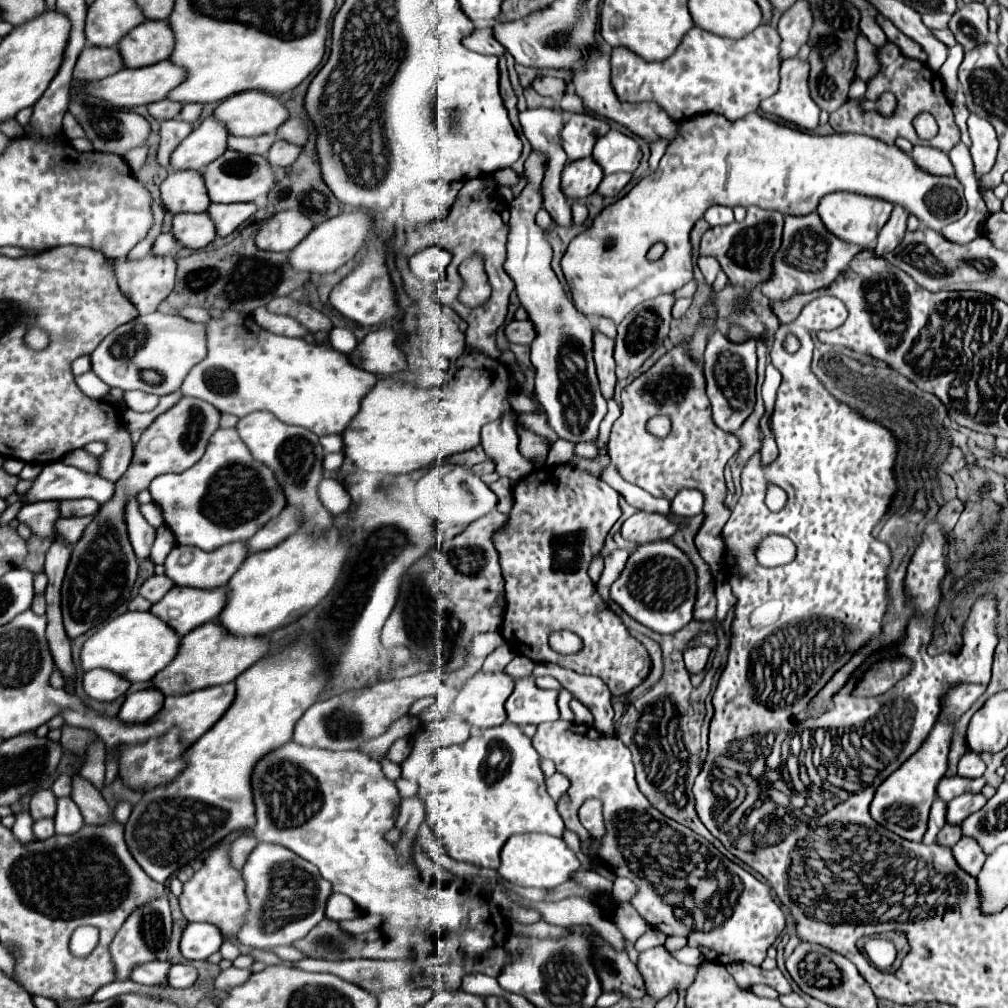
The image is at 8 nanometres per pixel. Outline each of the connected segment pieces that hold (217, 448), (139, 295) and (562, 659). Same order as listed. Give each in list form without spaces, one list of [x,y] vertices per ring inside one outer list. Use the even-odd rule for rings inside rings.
[[[218,429],[196,465],[178,475],[168,473],[156,477],[148,491],[154,503],[162,507],[164,521],[176,541],[206,551],[234,541],[248,541],[248,537],[286,507],[272,471],[252,457],[236,429]]]
[[[148,255],[140,261],[116,259],[120,291],[130,299],[138,313],[152,313],[174,287],[176,263],[172,257]]]
[[[546,465],[532,471],[524,481],[514,485],[514,507],[510,511],[508,525],[496,533],[494,545],[500,555],[502,575],[506,579],[506,615],[502,625],[502,637],[516,655],[524,655],[538,663],[558,663],[576,673],[600,677],[612,695],[628,695],[650,671],[650,655],[638,643],[628,629],[622,625],[620,617],[610,613],[606,603],[600,599],[596,585],[588,577],[588,565],[594,553],[602,549],[604,537],[610,527],[620,517],[620,507],[616,503],[616,491],[604,481],[596,481],[580,469],[568,465]],[[570,629],[582,637],[584,649],[576,655],[560,655],[550,649],[548,635],[552,631]]]

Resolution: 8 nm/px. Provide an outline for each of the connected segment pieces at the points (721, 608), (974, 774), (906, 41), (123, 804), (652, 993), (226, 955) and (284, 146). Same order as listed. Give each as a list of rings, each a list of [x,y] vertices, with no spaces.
[[[728,581],[716,585],[716,599],[718,599],[718,621],[716,621],[716,623],[720,623],[720,621],[724,619],[724,615],[726,615],[726,613],[732,609],[732,605],[736,603],[736,597],[732,595]]]
[[[964,753],[962,759],[958,761],[958,777],[966,777],[966,779],[978,779],[984,773],[986,765],[982,763],[978,753]]]
[[[902,33],[902,55],[908,55],[908,57],[912,57],[912,59],[918,59],[918,61],[926,63],[924,49],[922,49],[916,41],[912,41],[910,37],[906,37],[904,33]]]
[[[120,801],[120,803],[114,807],[114,819],[124,825],[124,823],[128,821],[128,817],[130,817],[130,811],[132,811],[132,805],[130,805],[128,801]]]
[[[654,947],[638,955],[638,971],[644,979],[646,995],[660,1001],[674,989],[674,959],[666,947]]]
[[[228,940],[223,942],[219,951],[223,959],[230,961],[233,961],[241,954],[238,945]]]
[[[276,141],[270,147],[266,159],[274,169],[286,169],[296,161],[298,155],[300,155],[300,147],[298,145],[292,145],[292,143],[286,143],[286,141]]]

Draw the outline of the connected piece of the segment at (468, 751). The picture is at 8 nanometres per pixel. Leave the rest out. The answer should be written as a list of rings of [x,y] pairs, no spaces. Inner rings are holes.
[[[504,721],[502,725],[488,727],[488,729],[476,729],[476,731],[472,731],[472,735],[470,735],[464,743],[460,743],[460,745],[450,745],[450,747],[440,747],[440,749],[436,749],[436,751],[434,751],[434,757],[432,757],[432,761],[430,761],[426,773],[424,773],[424,779],[420,781],[418,797],[426,803],[430,827],[434,829],[436,835],[442,837],[448,855],[454,857],[454,859],[458,859],[458,861],[468,861],[468,863],[476,863],[476,865],[482,865],[482,867],[498,869],[498,865],[500,865],[500,849],[502,849],[502,845],[508,841],[510,835],[516,835],[516,833],[532,833],[532,831],[550,833],[550,835],[556,835],[556,837],[562,837],[562,835],[564,835],[564,821],[562,821],[560,813],[556,811],[556,803],[554,803],[554,799],[548,795],[546,785],[544,785],[544,773],[542,773],[542,769],[540,769],[540,755],[538,755],[536,749],[532,747],[530,739],[522,733],[522,729],[520,729],[518,725],[512,725],[510,721]]]

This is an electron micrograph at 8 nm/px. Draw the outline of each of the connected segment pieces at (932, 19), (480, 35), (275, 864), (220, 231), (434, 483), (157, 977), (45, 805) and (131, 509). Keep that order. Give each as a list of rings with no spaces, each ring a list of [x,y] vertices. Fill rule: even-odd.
[[[933,13],[933,15],[924,15],[922,21],[930,29],[944,29],[948,27],[951,16],[946,13]]]
[[[488,25],[474,27],[474,31],[470,35],[466,35],[462,39],[462,43],[470,51],[476,51],[476,53],[482,53],[482,55],[502,55],[504,53],[504,47],[494,39],[492,27],[488,27]]]
[[[260,843],[248,855],[242,875],[246,881],[246,897],[250,903],[246,925],[238,933],[238,941],[242,945],[256,949],[292,945],[294,941],[306,937],[308,931],[324,919],[324,907],[328,895],[332,893],[332,885],[320,875],[320,871],[312,863],[298,857],[290,849],[284,849],[276,843]]]
[[[230,203],[230,205],[210,205],[208,215],[216,225],[216,237],[228,237],[238,225],[258,211],[256,203]]]
[[[446,461],[434,465],[418,483],[416,483],[416,503],[418,507],[434,521],[444,525],[468,525],[492,509],[496,509],[498,497],[494,491],[470,469],[460,465],[450,465]]]
[[[152,961],[148,965],[140,965],[132,971],[132,981],[144,983],[144,985],[166,985],[168,983],[168,971],[172,963],[168,961]]]
[[[38,789],[30,797],[30,815],[36,821],[36,817],[54,817],[56,815],[56,797],[50,789]]]
[[[130,499],[126,505],[126,525],[128,525],[128,535],[130,535],[130,543],[134,547],[136,557],[148,559],[152,543],[156,539],[156,529],[148,525],[148,521],[142,517],[142,513],[138,511],[138,503],[136,499]]]

